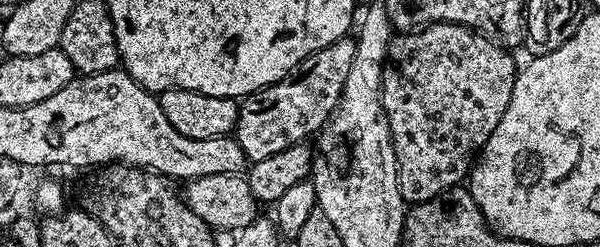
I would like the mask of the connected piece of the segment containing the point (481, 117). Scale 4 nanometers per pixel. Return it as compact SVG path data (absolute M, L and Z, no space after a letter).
M434 22L430 26L423 26L417 30L402 32L391 41L389 53L386 55L386 63L382 67L382 107L386 113L386 119L390 125L390 139L396 152L396 164L398 165L398 187L403 203L417 204L432 200L437 194L443 194L459 185L469 175L471 165L482 145L492 136L496 124L500 124L500 116L504 116L504 108L512 100L512 88L516 77L516 65L509 49L503 48L493 38L478 33L477 30L469 30L467 26L461 26L455 22Z

